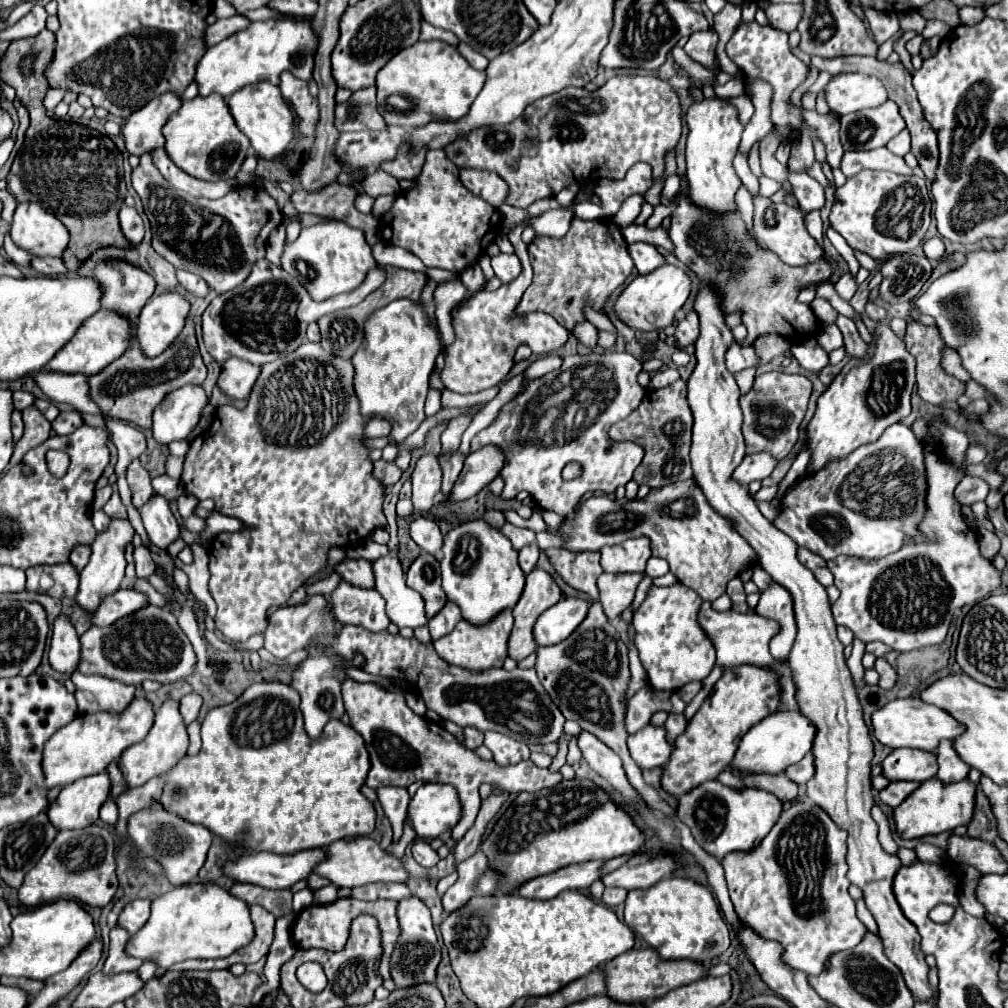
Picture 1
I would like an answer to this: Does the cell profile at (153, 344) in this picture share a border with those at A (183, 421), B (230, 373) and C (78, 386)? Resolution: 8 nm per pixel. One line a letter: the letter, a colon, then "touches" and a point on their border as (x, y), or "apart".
A: apart
B: apart
C: apart

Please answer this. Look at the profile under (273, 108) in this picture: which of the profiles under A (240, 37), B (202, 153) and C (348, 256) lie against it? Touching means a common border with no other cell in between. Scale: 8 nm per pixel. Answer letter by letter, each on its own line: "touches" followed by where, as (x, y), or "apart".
A: touches (252, 84)
B: touches (237, 125)
C: apart

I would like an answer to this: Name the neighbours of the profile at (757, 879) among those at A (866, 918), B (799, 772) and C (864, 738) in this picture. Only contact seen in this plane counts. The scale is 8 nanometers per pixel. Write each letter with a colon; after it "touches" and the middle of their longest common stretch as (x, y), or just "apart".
A: touches (858, 917)
B: apart
C: touches (837, 827)

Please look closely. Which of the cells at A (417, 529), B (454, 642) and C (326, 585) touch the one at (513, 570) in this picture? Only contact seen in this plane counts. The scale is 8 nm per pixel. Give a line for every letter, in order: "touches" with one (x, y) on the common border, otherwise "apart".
A: touches (442, 544)
B: touches (489, 620)
C: apart

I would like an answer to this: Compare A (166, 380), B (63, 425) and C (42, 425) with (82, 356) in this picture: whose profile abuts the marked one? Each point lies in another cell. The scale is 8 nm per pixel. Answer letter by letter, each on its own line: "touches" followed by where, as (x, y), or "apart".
A: touches (111, 362)
B: apart
C: apart

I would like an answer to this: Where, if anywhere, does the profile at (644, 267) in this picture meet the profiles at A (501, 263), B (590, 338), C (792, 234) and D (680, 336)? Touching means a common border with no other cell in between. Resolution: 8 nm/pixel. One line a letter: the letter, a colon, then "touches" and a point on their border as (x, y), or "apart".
A: apart
B: apart
C: apart
D: apart

